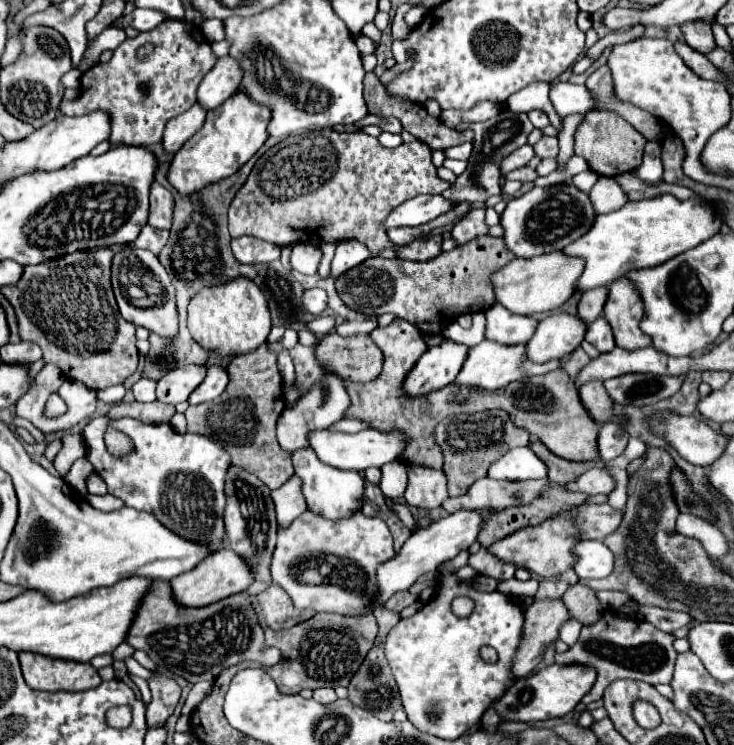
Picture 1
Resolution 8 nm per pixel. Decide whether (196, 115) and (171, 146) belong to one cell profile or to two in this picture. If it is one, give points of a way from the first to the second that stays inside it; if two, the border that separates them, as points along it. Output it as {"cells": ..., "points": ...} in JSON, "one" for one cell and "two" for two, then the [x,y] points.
{"cells":"one","points":[[168,145]]}

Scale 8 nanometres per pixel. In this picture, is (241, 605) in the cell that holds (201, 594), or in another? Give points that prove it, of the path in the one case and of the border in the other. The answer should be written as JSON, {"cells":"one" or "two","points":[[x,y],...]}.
{"cells":"two","points":[[174,598],[179,606],[185,608],[204,608],[205,606],[216,604],[219,600],[224,600],[229,598],[229,596],[245,591]]}

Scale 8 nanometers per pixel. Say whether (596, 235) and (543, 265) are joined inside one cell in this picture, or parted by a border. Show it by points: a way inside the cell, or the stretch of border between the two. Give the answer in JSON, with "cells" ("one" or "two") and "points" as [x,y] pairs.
{"cells":"two","points":[[563,251],[565,256],[584,260],[585,263],[583,273],[575,284],[576,291]]}

